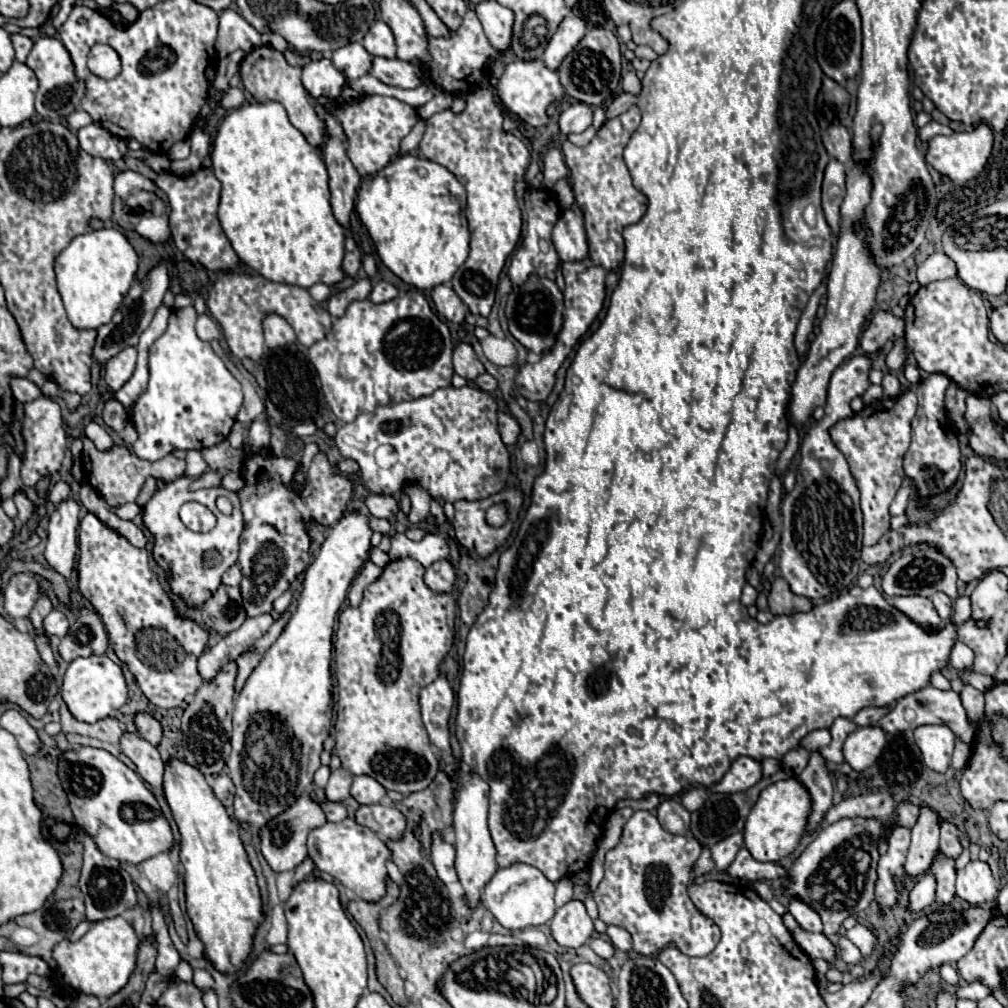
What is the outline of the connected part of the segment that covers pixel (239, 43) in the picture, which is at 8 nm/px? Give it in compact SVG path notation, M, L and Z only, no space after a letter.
M223 10L219 14L219 34L217 34L217 54L225 58L235 50L251 52L261 46L261 34L235 10Z

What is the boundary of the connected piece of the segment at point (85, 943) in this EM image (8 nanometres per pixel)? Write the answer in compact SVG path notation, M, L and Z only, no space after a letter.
M115 916L93 924L89 932L77 942L59 942L53 950L53 958L57 962L59 972L63 974L67 992L85 992L97 998L109 998L125 986L131 972L135 970L137 950L139 938L133 926L123 916Z

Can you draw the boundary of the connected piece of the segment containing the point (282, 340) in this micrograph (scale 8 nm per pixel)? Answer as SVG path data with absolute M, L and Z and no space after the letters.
M265 314L265 318L263 318L263 332L265 332L265 344L269 348L273 348L273 346L287 346L289 342L295 342L293 328L279 314Z

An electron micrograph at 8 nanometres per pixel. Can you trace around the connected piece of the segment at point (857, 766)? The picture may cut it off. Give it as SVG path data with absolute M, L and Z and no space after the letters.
M863 726L847 736L843 756L855 772L863 772L875 764L883 746L885 746L885 732L879 726Z

